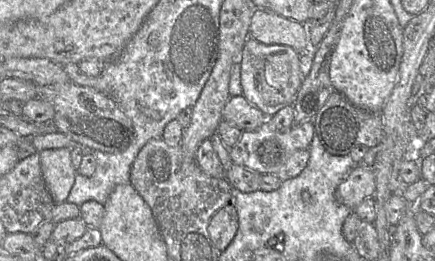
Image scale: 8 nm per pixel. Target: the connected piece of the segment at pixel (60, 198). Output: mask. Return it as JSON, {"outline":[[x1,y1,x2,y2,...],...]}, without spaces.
{"outline":[[48,149,39,154,42,176,53,201,55,204,66,202,77,175,72,166,71,149]]}

